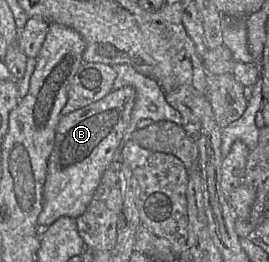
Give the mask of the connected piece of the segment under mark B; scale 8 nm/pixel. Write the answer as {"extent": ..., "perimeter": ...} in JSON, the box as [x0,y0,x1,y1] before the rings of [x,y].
{"extent":[37,86,135,228],"perimeter":[[[126,86],[61,117],[47,164],[43,208],[37,220],[40,228],[50,226],[61,216],[77,219],[85,212],[104,171],[114,160],[115,151],[129,125],[135,99],[135,89]]]}

